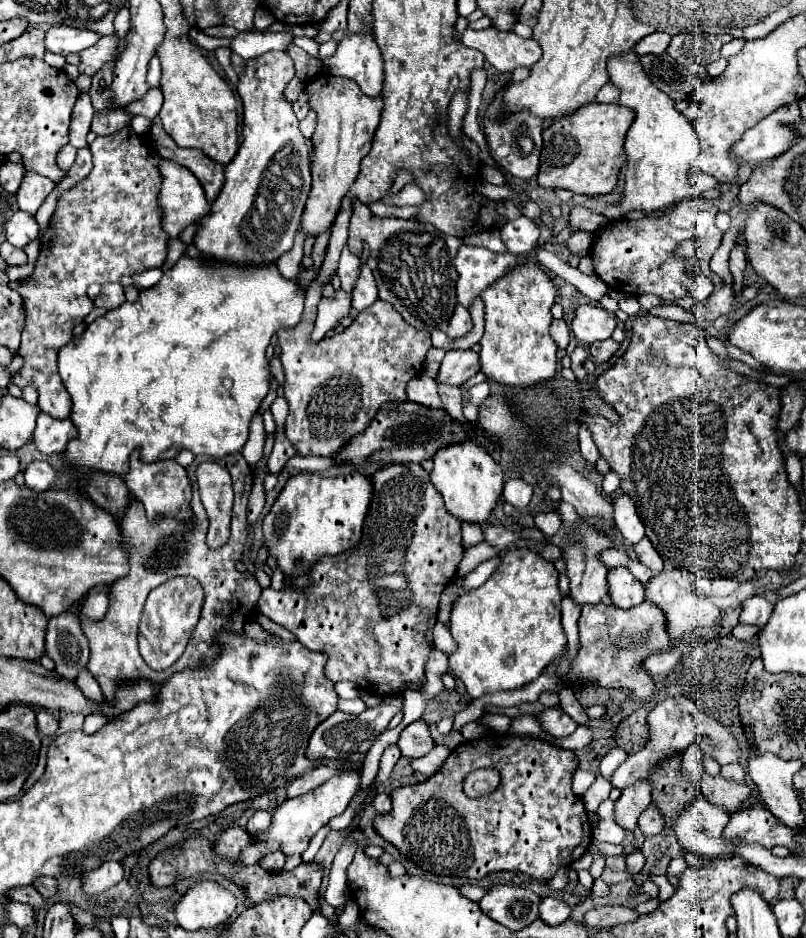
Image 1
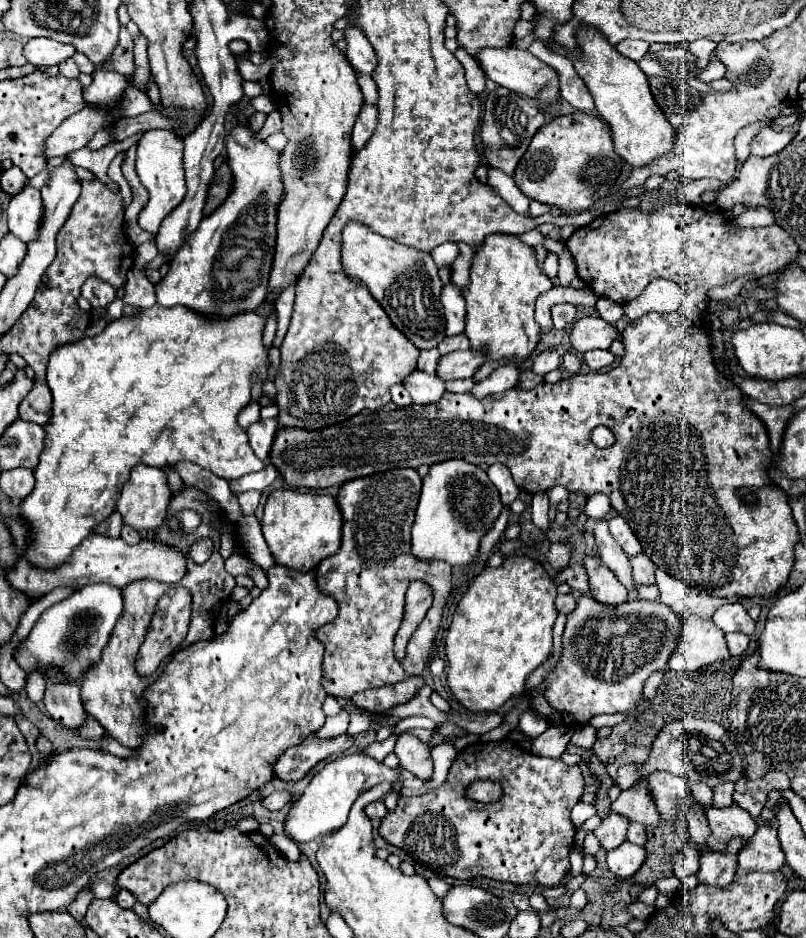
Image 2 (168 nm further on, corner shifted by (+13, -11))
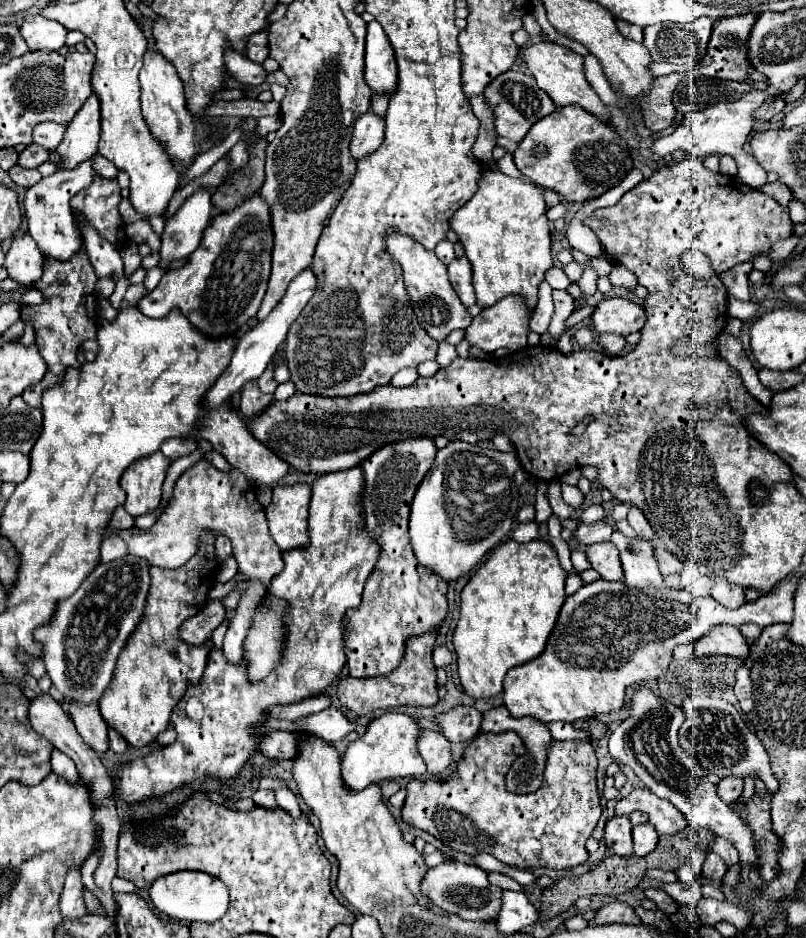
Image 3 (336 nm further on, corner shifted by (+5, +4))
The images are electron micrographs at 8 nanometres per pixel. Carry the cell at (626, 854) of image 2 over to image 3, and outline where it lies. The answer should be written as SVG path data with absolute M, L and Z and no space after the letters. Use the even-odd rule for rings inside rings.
M639 824L633 826L633 854L635 856L647 856L657 846L659 834L651 824Z

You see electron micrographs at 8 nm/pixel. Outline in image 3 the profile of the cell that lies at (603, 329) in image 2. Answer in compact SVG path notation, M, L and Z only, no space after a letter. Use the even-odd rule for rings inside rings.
M605 298L595 306L591 314L591 322L599 334L611 332L611 334L627 336L643 328L645 312L639 304L629 302L625 298Z

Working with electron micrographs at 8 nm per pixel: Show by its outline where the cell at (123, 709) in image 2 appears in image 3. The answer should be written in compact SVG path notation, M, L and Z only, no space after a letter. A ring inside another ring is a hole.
M215 532L199 534L199 550L185 566L177 570L151 568L147 610L143 610L143 620L139 620L139 628L135 628L131 640L127 640L127 648L119 654L115 680L111 680L107 692L103 692L103 700L99 700L105 722L135 748L155 742L157 734L169 726L171 710L185 694L187 682L197 682L203 676L213 640L209 638L201 646L193 646L181 642L177 632L187 618L197 616L207 604L209 590L217 582L217 570Z

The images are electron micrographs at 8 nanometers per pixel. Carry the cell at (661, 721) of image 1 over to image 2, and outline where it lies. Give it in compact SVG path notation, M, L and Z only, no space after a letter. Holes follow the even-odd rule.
M643 781L627 791L621 791L619 799L611 803L611 811L645 827L659 825L659 815L655 815L655 805L651 803L651 795L647 795L647 787L643 787Z

